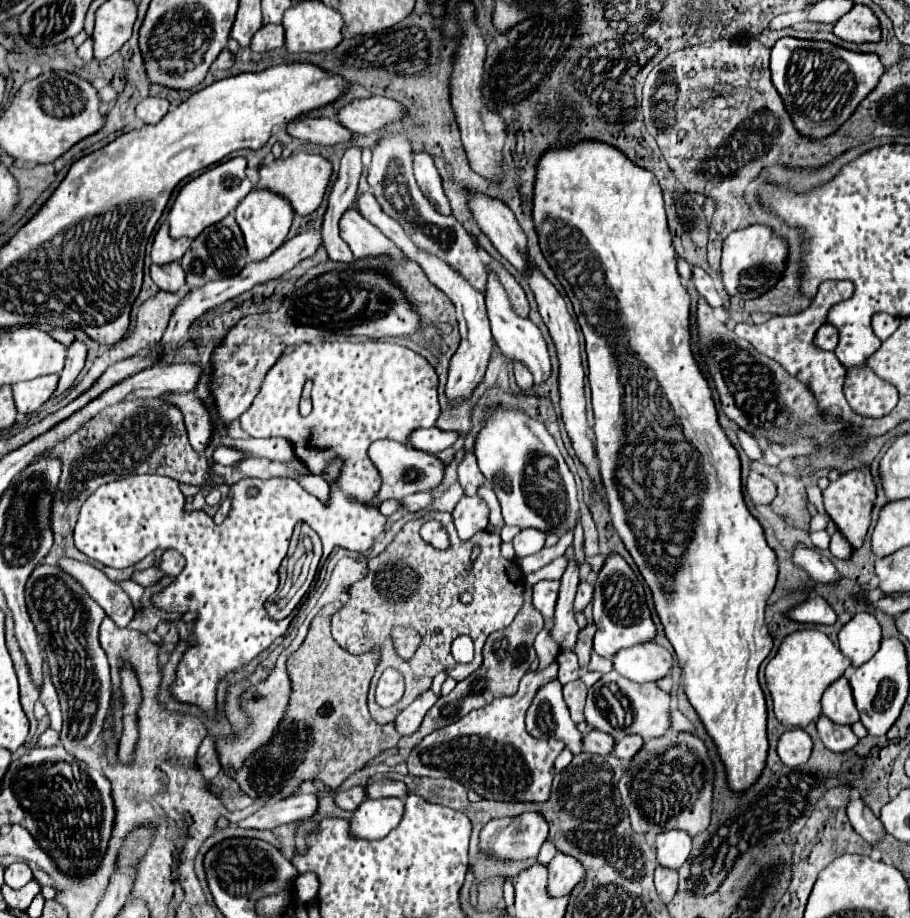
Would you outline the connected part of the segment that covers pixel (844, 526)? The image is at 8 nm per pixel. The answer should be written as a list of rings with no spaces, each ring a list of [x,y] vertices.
[[[862,466],[856,470],[850,470],[842,474],[836,482],[830,482],[826,490],[822,490],[824,510],[826,514],[836,522],[838,530],[844,534],[844,538],[852,544],[852,548],[860,548],[864,544],[864,538],[870,528],[870,516],[876,502],[876,484],[870,472],[870,466]]]

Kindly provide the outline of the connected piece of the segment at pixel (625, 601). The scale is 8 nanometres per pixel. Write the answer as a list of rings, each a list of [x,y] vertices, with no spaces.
[[[610,554],[594,584],[594,624],[598,626],[594,636],[594,652],[602,658],[612,658],[618,650],[644,642],[654,642],[656,626],[652,622],[650,608],[646,604],[644,586],[632,568],[618,556]]]

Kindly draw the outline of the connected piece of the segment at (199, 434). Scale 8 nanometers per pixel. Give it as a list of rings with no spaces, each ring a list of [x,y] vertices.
[[[176,394],[174,398],[166,398],[166,402],[182,410],[192,448],[196,452],[204,452],[212,440],[212,428],[214,428],[204,402],[196,394]]]

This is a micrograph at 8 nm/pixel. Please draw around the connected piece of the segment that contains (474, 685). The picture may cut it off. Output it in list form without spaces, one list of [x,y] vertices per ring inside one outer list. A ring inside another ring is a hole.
[[[526,586],[526,590],[524,590],[524,604],[522,604],[520,612],[516,614],[514,622],[508,628],[498,630],[498,632],[488,636],[488,640],[484,644],[484,664],[474,674],[470,674],[468,678],[458,682],[456,688],[448,696],[438,698],[438,702],[424,716],[420,728],[414,734],[410,734],[410,736],[402,736],[400,738],[398,750],[410,752],[432,730],[438,730],[438,728],[444,728],[444,726],[456,722],[458,718],[466,716],[468,712],[490,704],[498,696],[514,694],[518,690],[518,682],[520,682],[522,674],[526,674],[530,670],[530,664],[536,660],[534,638],[542,630],[542,626],[544,626],[542,614],[532,606],[532,588]],[[486,696],[490,696],[490,698],[486,698]]]

